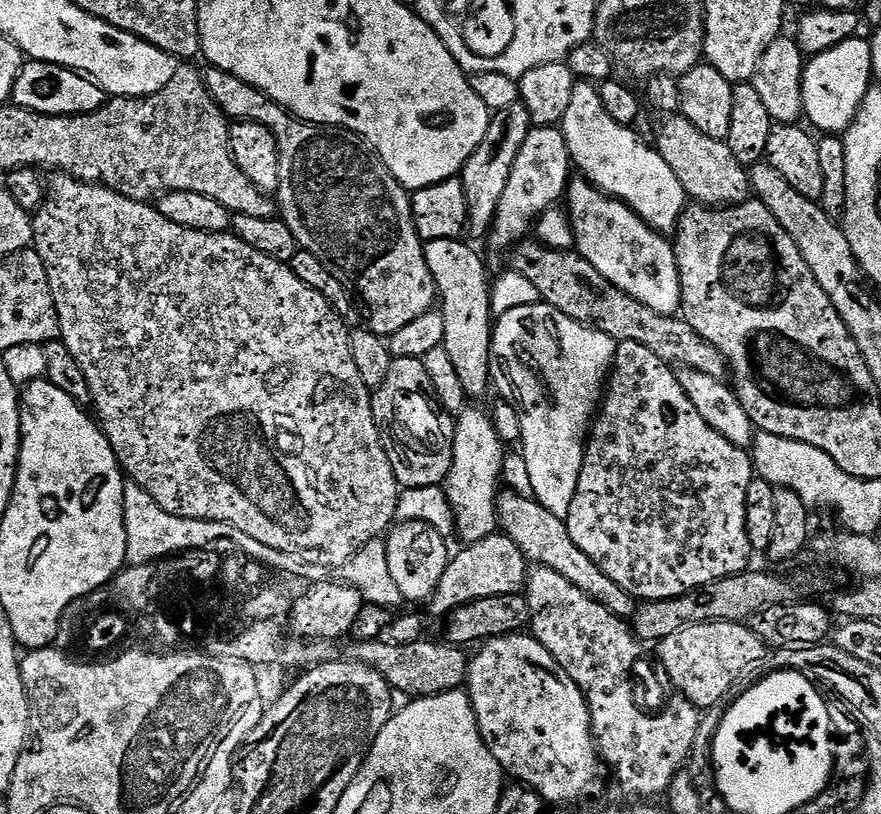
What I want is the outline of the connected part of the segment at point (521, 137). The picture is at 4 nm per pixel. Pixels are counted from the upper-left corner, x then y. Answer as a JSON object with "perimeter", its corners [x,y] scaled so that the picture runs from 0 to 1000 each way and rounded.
{"perimeter":[[[595,128],[574,130],[574,135],[557,139],[552,170],[543,174],[543,184],[533,189],[527,200],[520,220],[524,224],[524,233],[529,236],[529,258],[531,259],[532,286],[545,292],[553,291],[558,284],[558,273],[563,267],[565,247],[574,233],[574,222],[579,220],[579,209],[588,194],[588,184],[593,184],[593,174],[597,174],[597,165],[606,156],[602,140]]]}

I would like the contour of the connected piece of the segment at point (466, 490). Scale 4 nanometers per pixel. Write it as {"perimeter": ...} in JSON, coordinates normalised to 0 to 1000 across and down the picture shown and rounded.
{"perimeter":[[[532,499],[516,512],[518,537],[513,554],[511,582],[502,598],[510,612],[516,634],[516,657],[527,662],[528,670],[547,666],[547,661],[564,652],[563,611],[568,595],[568,574],[572,570],[573,547],[569,545],[553,505],[544,506]]]}

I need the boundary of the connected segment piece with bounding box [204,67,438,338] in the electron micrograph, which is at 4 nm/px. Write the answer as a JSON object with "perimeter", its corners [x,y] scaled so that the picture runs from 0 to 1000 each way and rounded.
{"perimeter":[[[237,82],[232,100],[247,130],[260,149],[283,147],[302,155],[316,170],[318,186],[318,230],[316,232],[316,265],[329,278],[337,301],[344,308],[356,312],[384,342],[384,346],[397,351],[403,377],[413,382],[415,402],[426,413],[443,415],[456,400],[479,391],[491,382],[497,369],[495,348],[484,327],[482,296],[477,294],[468,267],[464,237],[443,214],[430,192],[404,162],[394,157],[379,157],[367,152],[351,152],[331,141],[327,134],[312,128],[301,113],[257,91],[257,86]]]}

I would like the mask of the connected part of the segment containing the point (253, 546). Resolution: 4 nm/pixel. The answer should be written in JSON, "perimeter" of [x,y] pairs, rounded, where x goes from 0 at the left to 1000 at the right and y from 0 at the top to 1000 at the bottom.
{"perimeter":[[[145,592],[141,597],[141,645],[143,646],[143,689],[146,694],[151,693],[171,693],[176,694],[177,688],[185,683],[195,683],[199,678],[210,678],[217,681],[227,674],[240,674],[245,671],[249,663],[264,663],[272,668],[275,677],[287,689],[294,690],[301,699],[310,698],[313,703],[323,703],[327,708],[333,708],[336,713],[350,713],[351,719],[364,717],[371,713],[378,711],[378,699],[370,695],[361,695],[347,690],[342,683],[325,681],[311,676],[306,671],[297,671],[297,666],[288,666],[284,656],[275,656],[260,644],[243,641],[242,639],[217,639],[193,631],[170,612],[161,597]]]}

